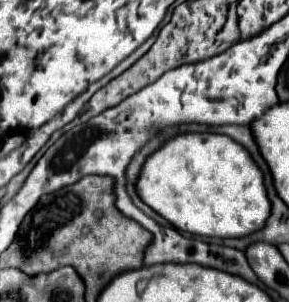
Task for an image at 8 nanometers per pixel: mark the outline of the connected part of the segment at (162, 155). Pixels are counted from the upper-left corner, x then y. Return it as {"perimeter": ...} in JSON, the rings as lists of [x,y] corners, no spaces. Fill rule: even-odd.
{"perimeter":[[[180,133],[164,141],[160,149],[150,153],[136,181],[138,197],[176,229],[204,237],[244,237],[264,227],[270,217],[270,201],[264,187],[262,171],[256,167],[248,151],[220,133]]]}

